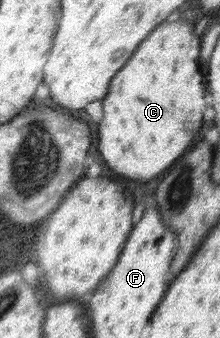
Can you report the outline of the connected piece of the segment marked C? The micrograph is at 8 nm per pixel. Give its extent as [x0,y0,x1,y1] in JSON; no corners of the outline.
[97,18,204,181]

